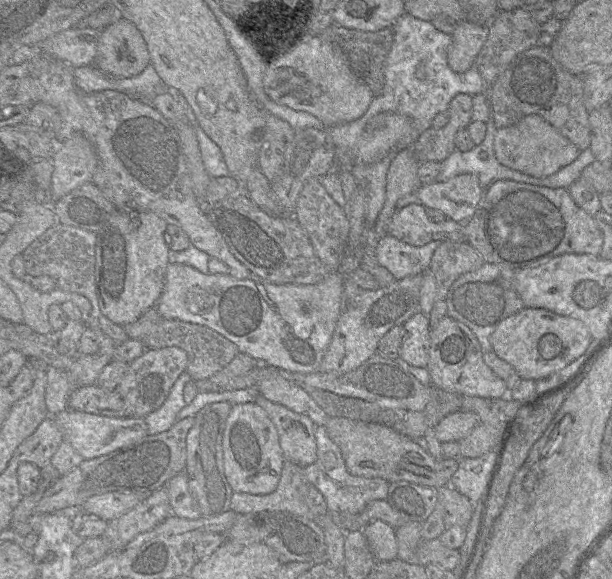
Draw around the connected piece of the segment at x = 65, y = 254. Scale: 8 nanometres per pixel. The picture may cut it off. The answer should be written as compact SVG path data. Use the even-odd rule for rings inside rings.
M60 223L49 228L44 234L33 241L22 253L25 269L28 277L50 276L56 281L57 288L64 292L77 293L87 298L91 304L91 311L85 317L85 325L95 332L100 331L98 319L102 315L96 295L95 283L95 250L96 233L79 229L73 226L66 226Z

